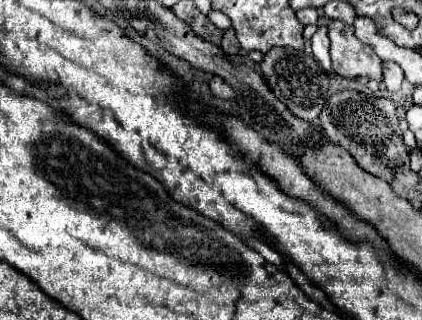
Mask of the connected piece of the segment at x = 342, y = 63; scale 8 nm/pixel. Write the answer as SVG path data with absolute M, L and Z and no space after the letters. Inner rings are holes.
M331 20L331 62L333 70L343 78L371 78L381 82L381 58L371 46L365 46L355 34L353 26Z

